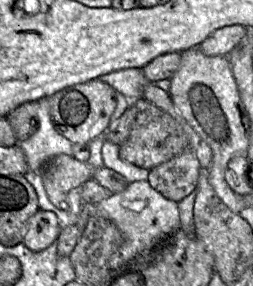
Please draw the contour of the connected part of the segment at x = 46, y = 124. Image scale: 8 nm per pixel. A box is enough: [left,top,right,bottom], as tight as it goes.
[17,97,73,172]

